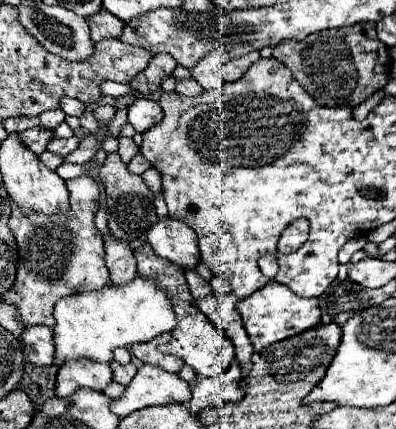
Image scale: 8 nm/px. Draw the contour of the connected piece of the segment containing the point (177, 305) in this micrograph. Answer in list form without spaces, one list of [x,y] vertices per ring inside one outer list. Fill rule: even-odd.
[[[148,244],[142,250],[134,252],[134,256],[138,260],[138,272],[160,280],[158,284],[162,288],[166,288],[166,292],[174,304],[176,318],[178,318],[178,326],[172,330],[170,344],[160,344],[160,350],[182,358],[188,366],[192,366],[202,376],[220,376],[234,358],[234,344],[218,328],[214,328],[214,324],[196,308],[196,300],[190,296],[190,290],[188,290],[188,284],[184,278],[184,268],[156,256]]]

